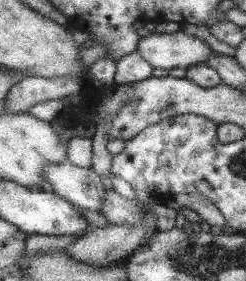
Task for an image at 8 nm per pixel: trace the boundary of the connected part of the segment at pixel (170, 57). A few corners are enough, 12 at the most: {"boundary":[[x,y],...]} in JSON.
{"boundary":[[182,30],[150,33],[138,52],[154,68],[206,63],[212,48]]}

